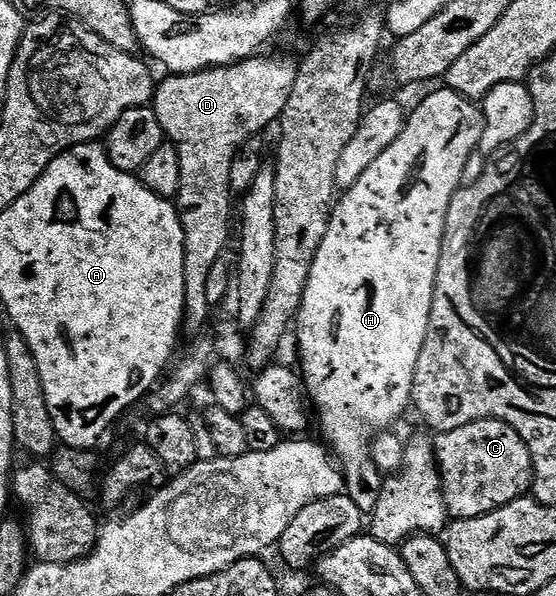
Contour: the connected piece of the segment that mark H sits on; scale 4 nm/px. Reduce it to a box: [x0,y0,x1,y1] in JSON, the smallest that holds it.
[296,87,484,511]

